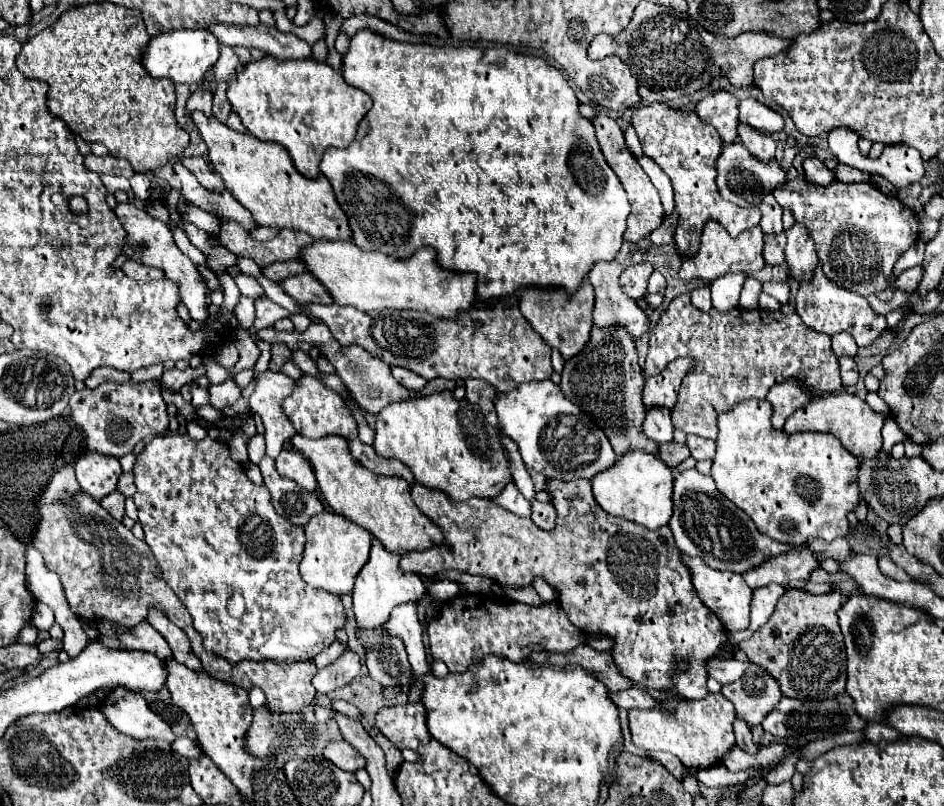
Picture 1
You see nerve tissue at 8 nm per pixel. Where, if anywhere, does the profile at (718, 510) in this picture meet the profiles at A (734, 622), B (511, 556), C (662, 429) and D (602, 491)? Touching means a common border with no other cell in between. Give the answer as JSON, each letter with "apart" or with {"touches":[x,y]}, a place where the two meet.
{"A":{"touches":[708,564]},"B":{"touches":[673,538]},"C":"apart","D":{"touches":[671,498]}}

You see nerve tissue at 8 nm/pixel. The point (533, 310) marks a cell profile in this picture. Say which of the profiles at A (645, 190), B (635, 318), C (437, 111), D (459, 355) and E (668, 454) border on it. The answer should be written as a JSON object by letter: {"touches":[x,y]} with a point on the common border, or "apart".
{"A":"apart","B":{"touches":[593,301]},"C":{"touches":[554,288]},"D":{"touches":[531,326]},"E":"apart"}

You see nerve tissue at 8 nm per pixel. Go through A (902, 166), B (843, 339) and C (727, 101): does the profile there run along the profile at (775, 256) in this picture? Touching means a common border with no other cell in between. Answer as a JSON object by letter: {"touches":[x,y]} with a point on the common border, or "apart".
{"A":"apart","B":"apart","C":"apart"}

